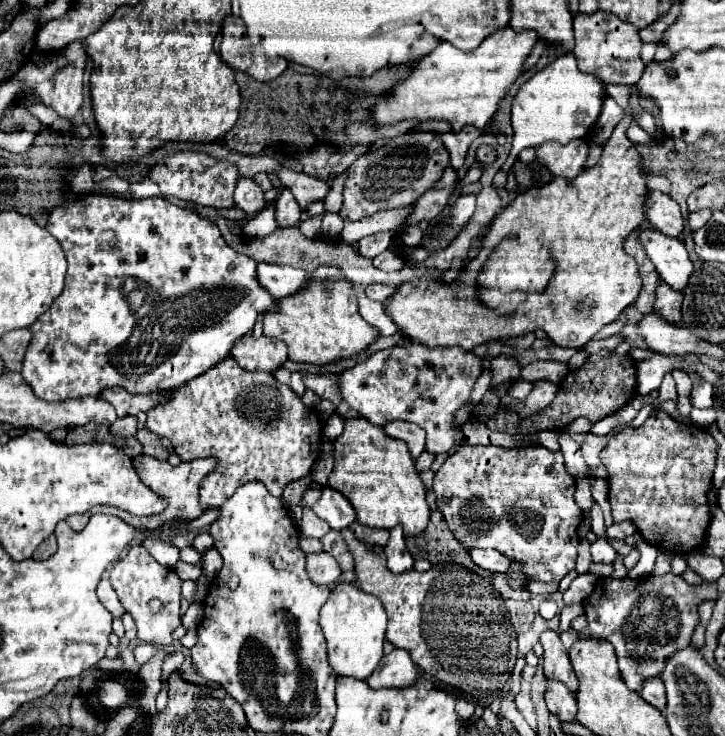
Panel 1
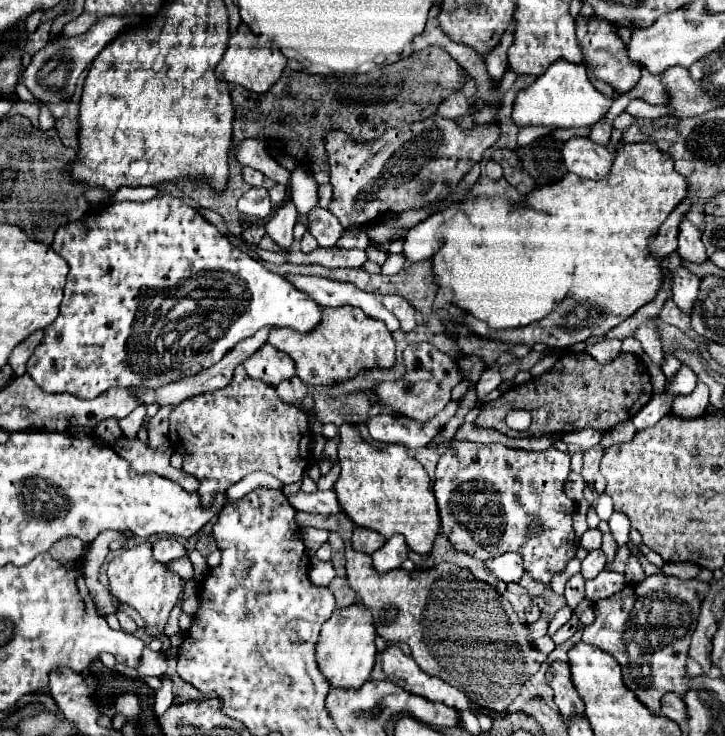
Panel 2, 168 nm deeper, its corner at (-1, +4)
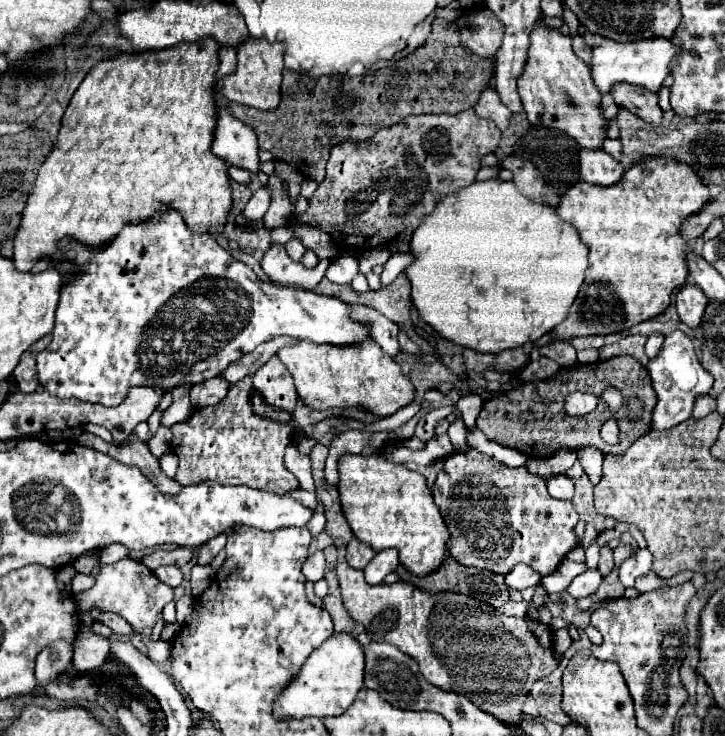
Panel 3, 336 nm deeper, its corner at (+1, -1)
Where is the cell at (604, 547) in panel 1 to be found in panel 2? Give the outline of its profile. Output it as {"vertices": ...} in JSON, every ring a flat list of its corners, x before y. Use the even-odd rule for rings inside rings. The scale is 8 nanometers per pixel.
{"vertices":[[601,549,589,551,589,555,583,559,583,565,581,565,581,575,583,575,583,579,593,579,593,577,597,577,603,569,605,569,605,555,603,555,603,551,601,551]]}

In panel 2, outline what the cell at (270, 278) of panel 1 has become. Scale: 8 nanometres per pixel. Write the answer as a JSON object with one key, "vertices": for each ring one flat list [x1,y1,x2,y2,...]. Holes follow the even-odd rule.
{"vertices":[[289,275,289,281,301,291,305,291,307,295,313,295,313,299,325,307,351,305,361,309,371,319,385,321,385,327,389,333,399,329,397,317,383,307,379,297,357,289,353,283,339,283,325,277,301,277,301,275]]}

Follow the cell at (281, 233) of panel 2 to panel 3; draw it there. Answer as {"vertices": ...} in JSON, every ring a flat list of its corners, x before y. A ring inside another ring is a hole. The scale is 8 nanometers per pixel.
{"vertices":[[271,242,269,250,265,252,263,262,261,262,269,280,273,280,281,286,299,286,299,288,307,288,307,290,315,288,315,284,321,282,329,264,331,264,329,260,323,260,321,272,307,270,303,264,291,260,285,246,277,244,277,242]]}

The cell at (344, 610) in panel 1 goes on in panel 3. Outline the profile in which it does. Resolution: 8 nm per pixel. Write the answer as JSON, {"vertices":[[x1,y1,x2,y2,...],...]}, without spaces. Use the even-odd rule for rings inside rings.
{"vertices":[[349,632,333,634,329,640,325,640,319,648,315,648,309,654,305,664,301,666,297,680,293,680,289,688,279,696,279,700,275,700,275,716,277,718,339,716,351,706,357,692,363,688,363,676,365,676,363,646]]}

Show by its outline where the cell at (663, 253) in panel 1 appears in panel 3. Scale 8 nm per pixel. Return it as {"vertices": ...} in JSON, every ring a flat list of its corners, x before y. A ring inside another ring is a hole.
{"vertices":[[695,284,683,286,683,288,677,292,677,296,675,296,677,314,679,314,681,322,685,322,689,328,699,326,707,302,709,302,709,300,707,300,707,296,701,292,701,288,697,288]]}

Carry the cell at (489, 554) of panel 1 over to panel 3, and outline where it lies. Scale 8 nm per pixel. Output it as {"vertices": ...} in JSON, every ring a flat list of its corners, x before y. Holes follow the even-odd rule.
{"vertices":[[517,564,513,570,505,574,505,584,513,590,525,590,529,586,537,586,541,580,541,574,537,574,531,566]]}

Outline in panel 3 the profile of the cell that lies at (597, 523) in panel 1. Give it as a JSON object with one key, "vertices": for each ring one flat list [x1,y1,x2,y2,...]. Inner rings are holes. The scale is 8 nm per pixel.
{"vertices":[[605,544,603,548,601,548,601,560,599,560,599,570,601,570,601,574,603,576,607,576,609,572,611,572,611,568,613,568,613,550]]}

